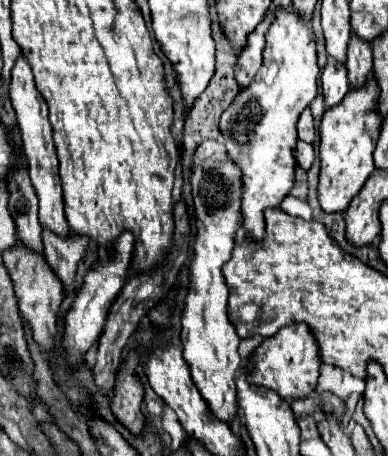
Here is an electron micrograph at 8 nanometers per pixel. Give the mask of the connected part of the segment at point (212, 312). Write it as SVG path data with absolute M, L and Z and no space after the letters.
M205 140L195 146L193 152L193 164L191 164L191 194L193 194L193 210L195 210L195 244L193 244L193 260L189 264L189 290L185 298L185 308L181 314L181 342L183 342L183 360L189 364L193 384L201 392L203 400L207 402L209 410L219 418L231 424L237 416L237 386L235 378L241 372L241 356L237 352L239 348L239 336L235 332L235 326L227 318L227 284L223 280L221 268L223 264L231 258L233 246L235 246L235 234L241 228L243 216L241 216L241 192L243 192L243 182L241 182L241 172L237 164L229 158L227 148L221 142L215 140Z

